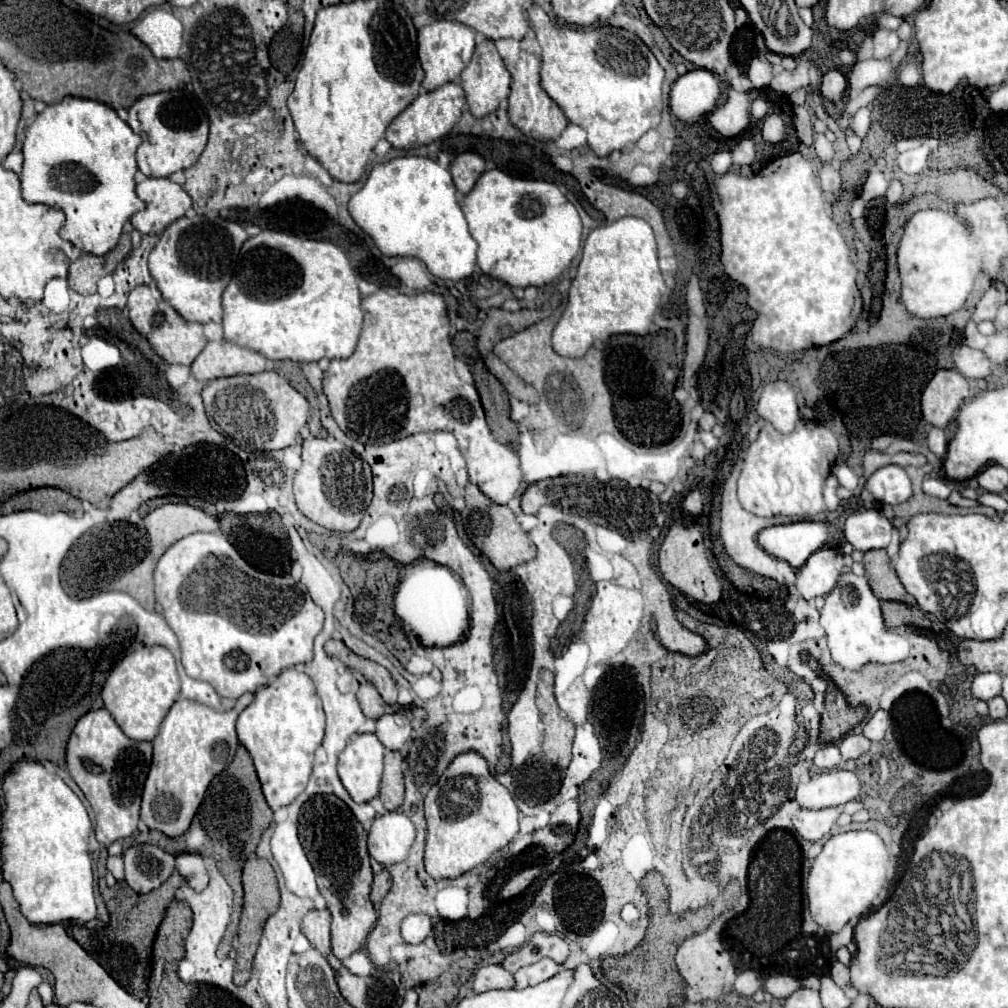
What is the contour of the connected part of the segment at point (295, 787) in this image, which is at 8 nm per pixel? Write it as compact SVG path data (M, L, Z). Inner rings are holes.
M286 668L270 686L260 688L254 702L240 712L236 732L254 760L268 806L278 810L294 802L308 784L314 750L324 738L324 710L310 676L298 668Z

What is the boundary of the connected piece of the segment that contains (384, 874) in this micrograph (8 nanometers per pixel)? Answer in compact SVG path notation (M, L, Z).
M382 868L382 870L374 872L374 882L372 882L370 900L372 900L372 904L374 904L374 908L376 908L376 910L380 908L380 902L382 902L382 898L388 894L390 886L392 886L392 878L390 878L388 870L384 870L384 868Z

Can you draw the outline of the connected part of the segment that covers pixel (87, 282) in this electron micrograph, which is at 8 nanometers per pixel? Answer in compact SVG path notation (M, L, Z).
M82 254L78 260L70 264L68 272L68 284L74 288L78 294L94 294L96 292L96 282L106 276L110 266L106 264L106 256L96 256L96 254Z

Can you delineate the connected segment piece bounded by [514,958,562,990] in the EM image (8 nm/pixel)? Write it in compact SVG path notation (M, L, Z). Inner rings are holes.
M546 958L546 960L540 960L536 964L530 964L526 968L520 968L516 974L514 974L514 980L516 980L516 990L524 990L528 986L534 986L538 982L544 982L552 976L556 976L560 972L562 966L554 964L554 960Z

